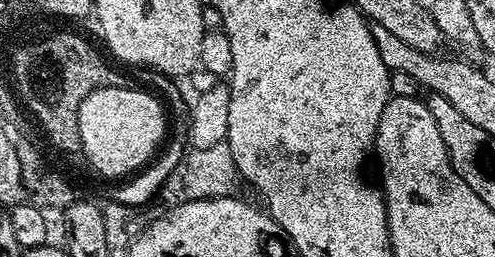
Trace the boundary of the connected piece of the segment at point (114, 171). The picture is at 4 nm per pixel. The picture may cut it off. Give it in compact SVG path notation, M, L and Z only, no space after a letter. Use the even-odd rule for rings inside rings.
M133 87L97 89L81 101L79 110L82 154L87 154L93 170L115 180L130 177L146 167L155 158L168 134L162 105L149 92L134 91Z

